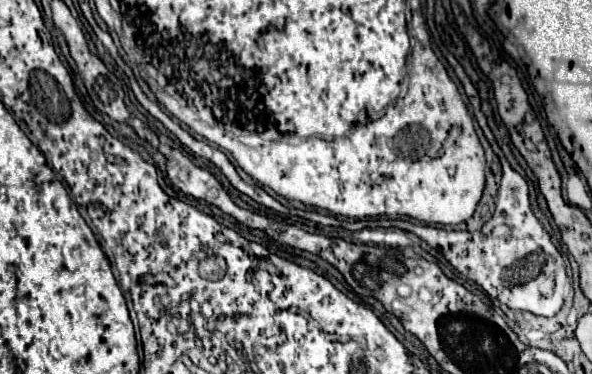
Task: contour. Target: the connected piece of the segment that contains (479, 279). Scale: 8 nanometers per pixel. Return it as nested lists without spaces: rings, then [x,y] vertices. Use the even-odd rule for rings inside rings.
[[[446,52],[446,59],[453,68],[456,76],[460,80],[464,91],[470,97],[472,109],[474,109],[474,117],[478,125],[482,127],[482,131],[491,148],[498,156],[502,167],[502,179],[498,187],[498,197],[496,197],[496,211],[492,215],[492,219],[480,229],[480,233],[466,233],[466,231],[446,231],[446,229],[438,229],[438,227],[430,227],[430,225],[414,225],[410,221],[400,221],[398,219],[363,219],[363,220],[339,220],[333,215],[319,213],[316,210],[303,211],[299,209],[290,209],[280,205],[274,197],[270,197],[262,187],[256,185],[248,185],[246,181],[242,181],[242,177],[238,175],[238,171],[234,169],[234,165],[230,163],[230,159],[218,149],[218,169],[228,177],[228,181],[244,195],[252,197],[256,203],[274,209],[278,213],[288,213],[287,216],[298,216],[307,220],[311,220],[319,225],[340,227],[350,231],[358,231],[363,228],[390,228],[396,227],[405,231],[410,231],[414,235],[418,235],[420,239],[424,239],[430,247],[436,247],[450,263],[454,269],[458,269],[462,275],[470,277],[472,281],[476,281],[488,295],[490,299],[498,299],[500,303],[508,305],[510,309],[520,309],[520,311],[530,311],[534,315],[540,317],[554,317],[566,299],[566,267],[564,267],[564,259],[562,253],[554,247],[554,243],[550,241],[550,235],[546,233],[546,229],[542,227],[542,223],[536,219],[536,215],[530,209],[530,197],[528,197],[528,183],[526,179],[514,171],[502,150],[498,146],[495,137],[488,127],[487,119],[480,111],[480,99],[478,99],[478,91],[473,85],[470,78],[465,73],[462,65],[458,60]],[[528,259],[532,259],[532,271],[526,271],[528,267]]]

